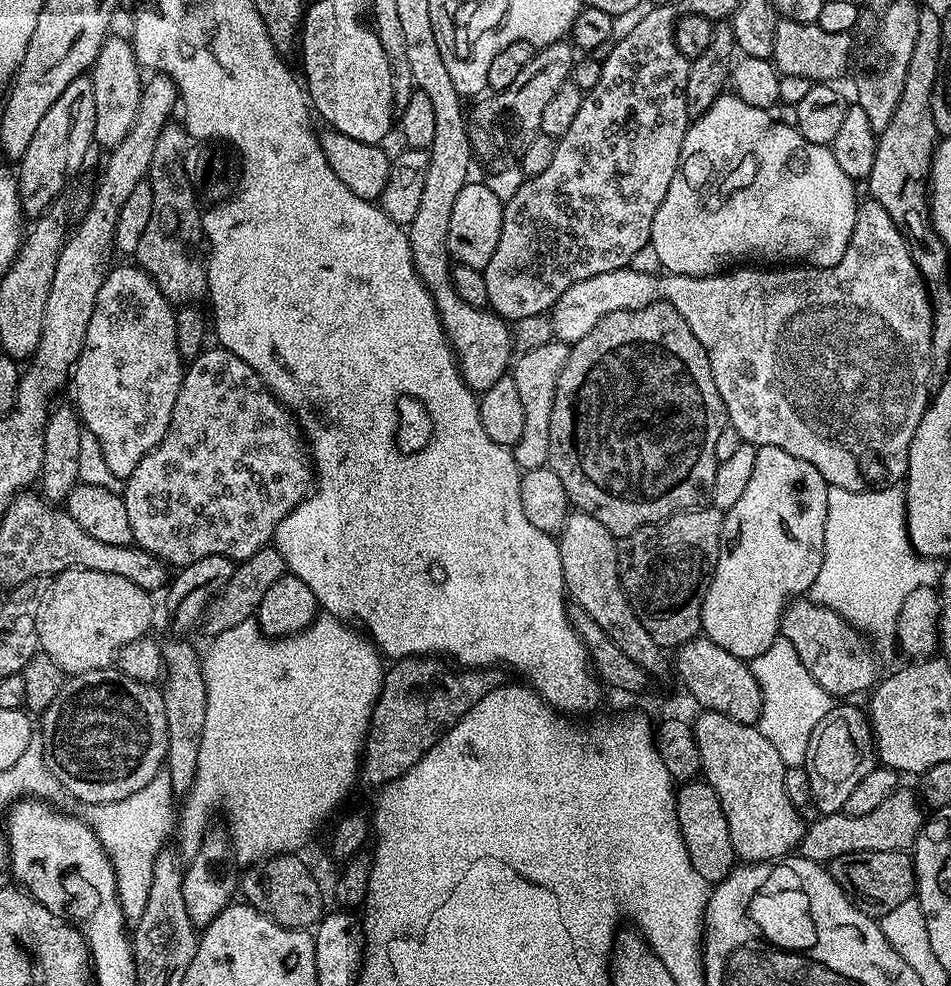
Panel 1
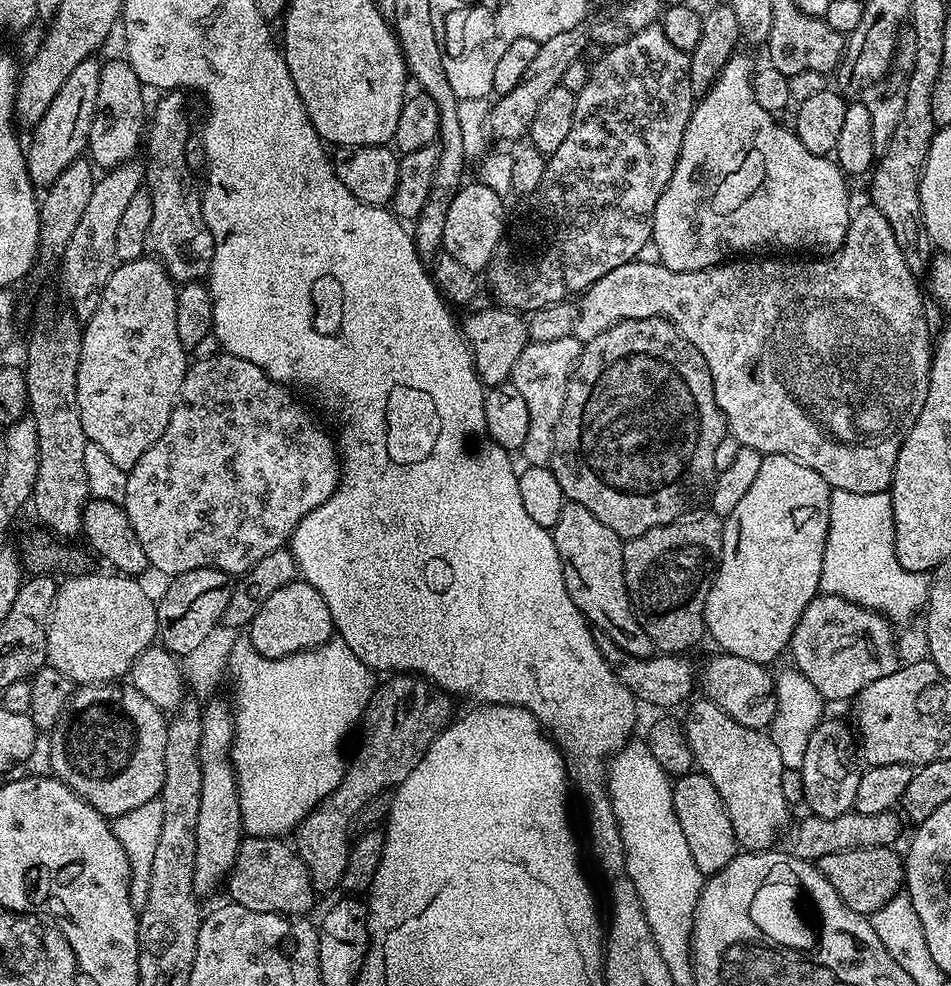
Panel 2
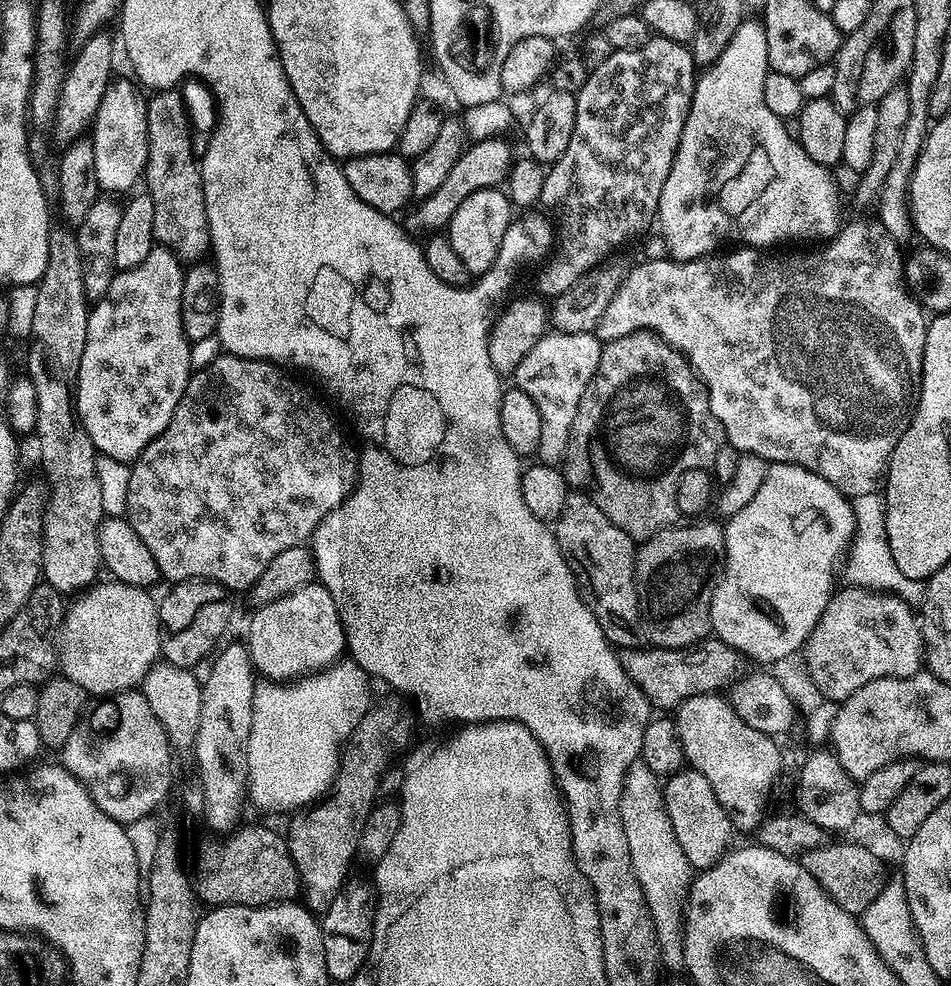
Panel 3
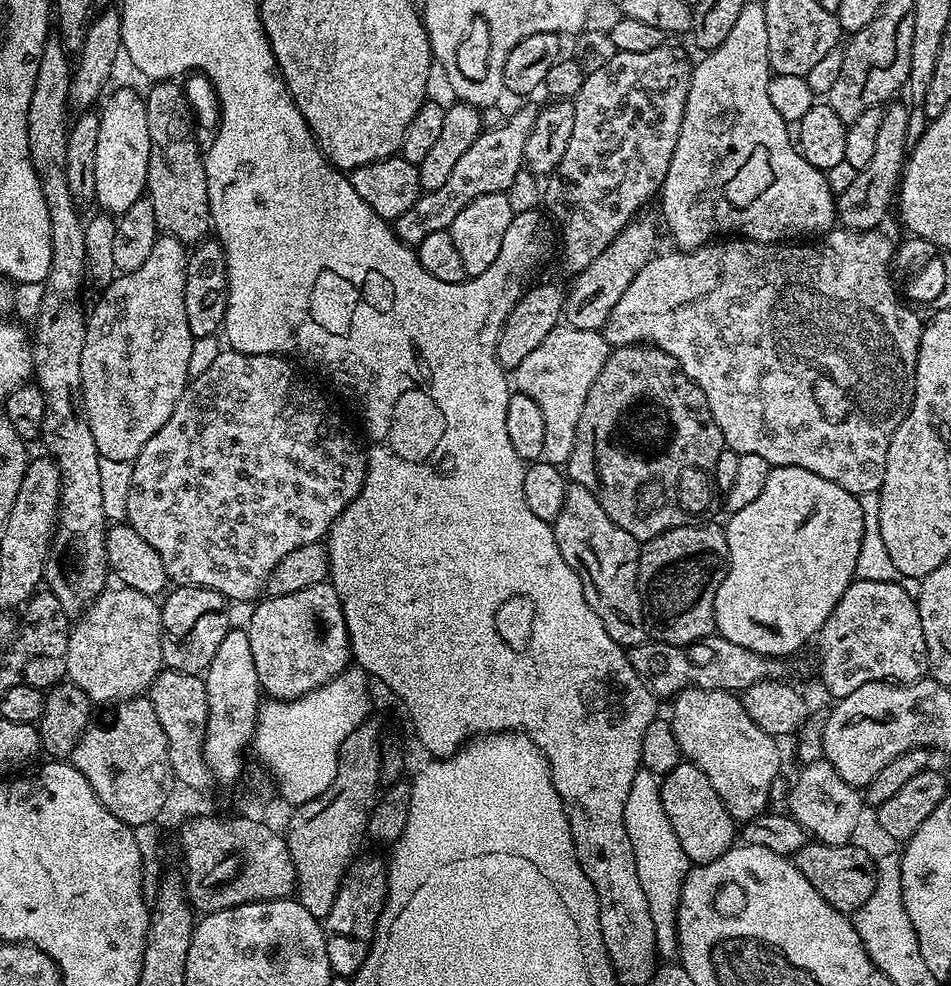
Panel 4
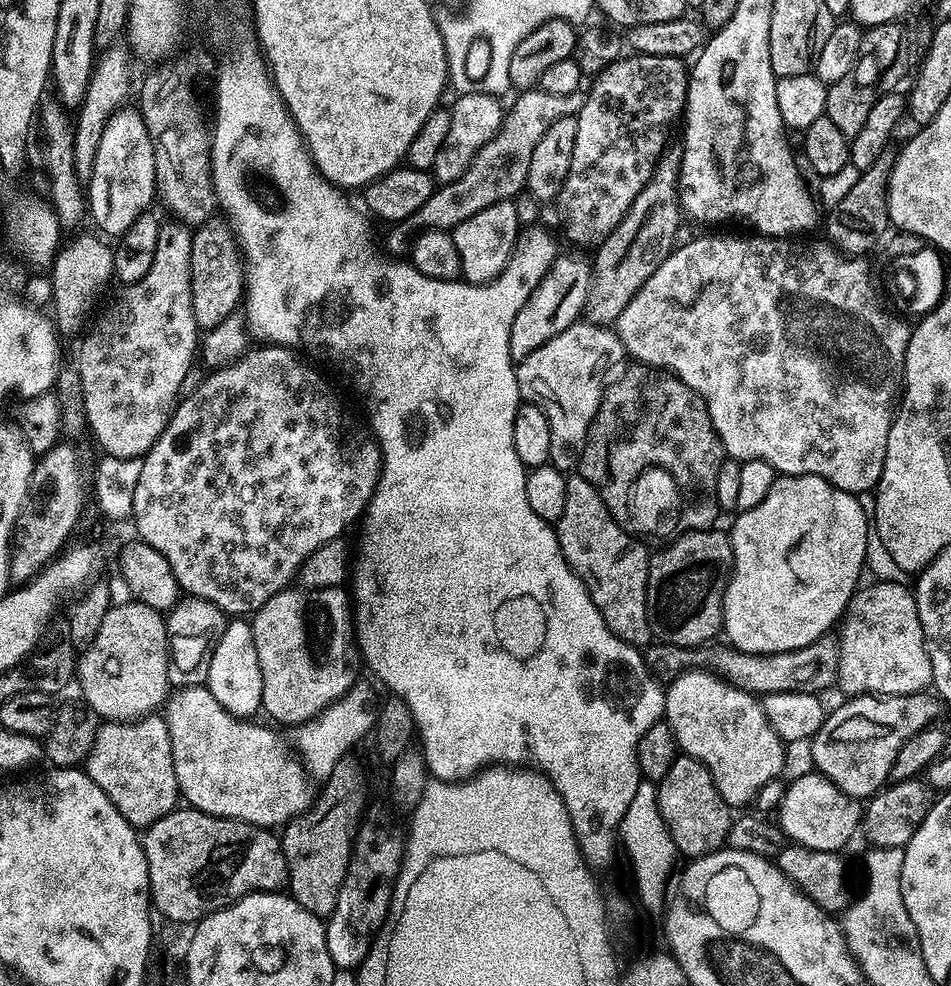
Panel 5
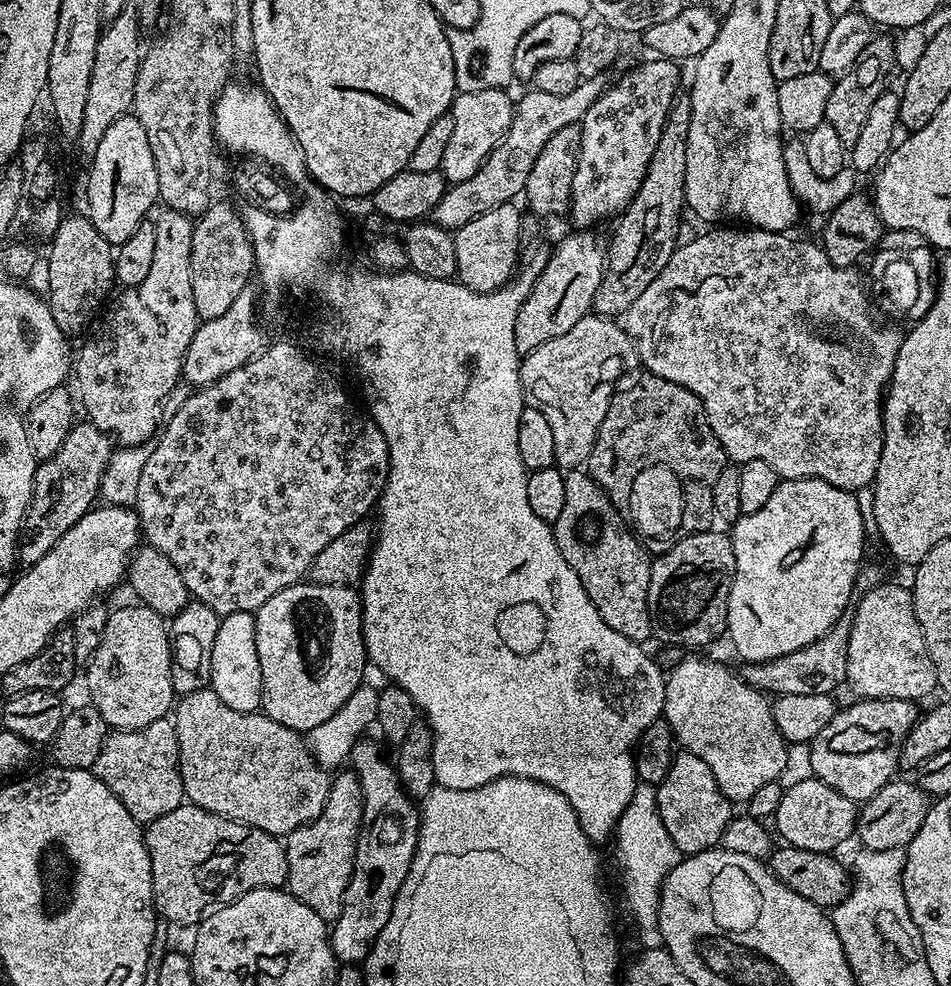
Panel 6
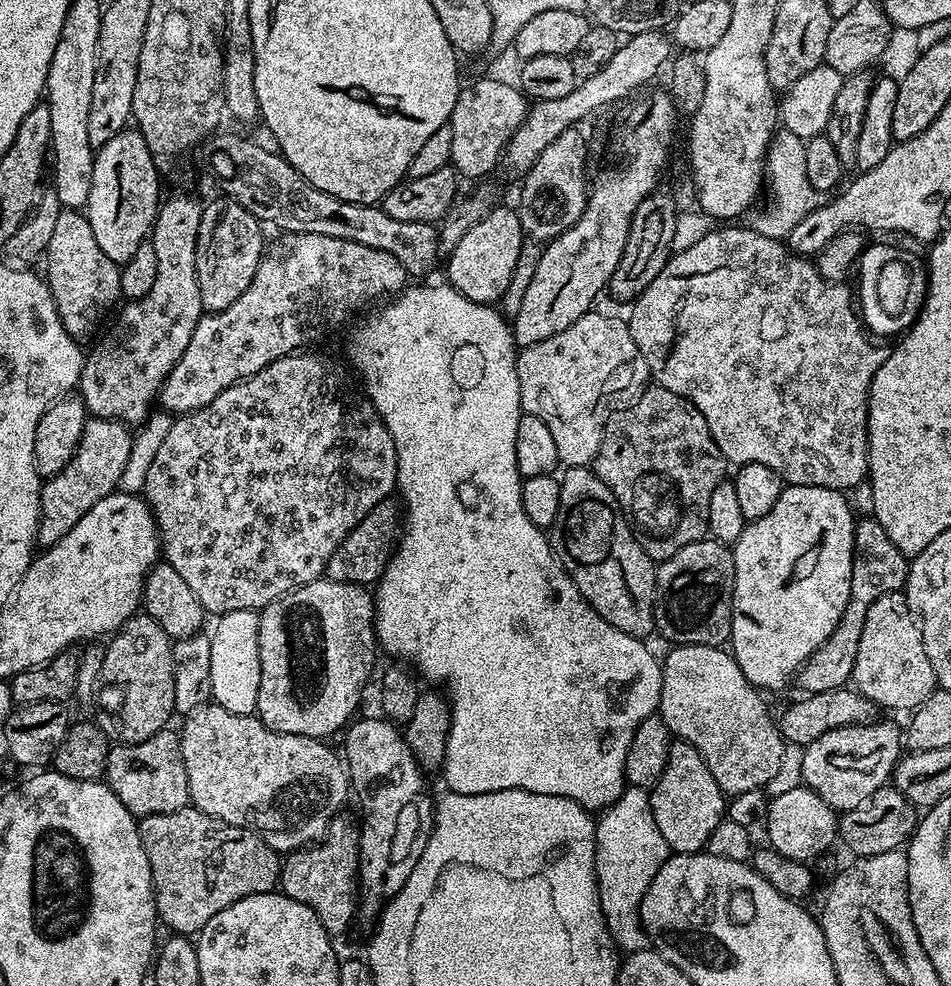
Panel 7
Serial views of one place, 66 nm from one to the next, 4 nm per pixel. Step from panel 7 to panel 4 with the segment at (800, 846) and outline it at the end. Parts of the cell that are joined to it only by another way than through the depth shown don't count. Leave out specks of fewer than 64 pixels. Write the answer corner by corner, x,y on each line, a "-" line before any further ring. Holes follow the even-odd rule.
821,758
812,764
805,764
801,772
791,781
791,792
786,801
787,811
804,827
809,837
821,844
847,844
853,839
852,831
860,824
860,815
866,809
861,793
829,760

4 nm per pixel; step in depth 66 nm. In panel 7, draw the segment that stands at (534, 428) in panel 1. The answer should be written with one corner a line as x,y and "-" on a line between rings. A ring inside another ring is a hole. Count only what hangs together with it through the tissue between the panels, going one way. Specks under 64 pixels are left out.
599,310
587,312
574,326
566,326
562,334
546,338
534,346
523,349
516,357
520,406
527,415
542,418
558,446
558,458
565,469
591,465
600,453
604,437
605,417
600,417
600,399
604,388
620,388
632,376
632,359
637,359
636,343
628,329
627,319
603,316

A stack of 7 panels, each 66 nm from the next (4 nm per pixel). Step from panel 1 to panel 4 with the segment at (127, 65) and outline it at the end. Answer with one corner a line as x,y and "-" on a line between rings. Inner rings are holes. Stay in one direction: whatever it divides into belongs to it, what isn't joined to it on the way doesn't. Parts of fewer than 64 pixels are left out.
120,88
108,101
103,101
104,109
99,109
100,125
98,126
98,158
94,158
94,178
96,179
97,205
101,204
108,214
119,214
130,210
134,202
145,195
148,186
148,163
150,162
150,126
146,118
145,97
132,88

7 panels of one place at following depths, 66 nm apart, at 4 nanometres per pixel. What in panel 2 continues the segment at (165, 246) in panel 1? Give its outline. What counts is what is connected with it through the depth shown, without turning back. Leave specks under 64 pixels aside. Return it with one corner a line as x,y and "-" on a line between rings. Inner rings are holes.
168,90
163,93
164,96
156,104
156,109
151,109
150,119
146,124
146,148
148,144
148,160
143,161
144,165
144,178
146,181
146,187
148,193
152,195
152,201
154,202
154,214
150,221
150,234
148,235
147,251
151,253
155,259
159,260
163,264
165,270
170,274
170,278
176,281
177,285
189,284
195,280
203,281
207,277
208,273
212,270
212,259
214,258
214,238
210,234
210,230
206,226
206,218
202,214
202,206
200,205
202,199
201,189
196,188
196,184
192,181
192,172
188,169
188,116
184,113
184,96
185,93
180,90

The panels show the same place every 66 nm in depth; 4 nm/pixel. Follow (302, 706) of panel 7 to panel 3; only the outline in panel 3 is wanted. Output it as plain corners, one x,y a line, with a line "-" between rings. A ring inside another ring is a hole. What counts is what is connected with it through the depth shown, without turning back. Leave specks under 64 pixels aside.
319,582
303,584
298,590
255,609
251,614
253,616
248,624
246,647
252,659
253,669
261,677
274,682
290,682
295,678
323,670
345,655
344,627
338,618
338,606
334,606
330,590
326,590

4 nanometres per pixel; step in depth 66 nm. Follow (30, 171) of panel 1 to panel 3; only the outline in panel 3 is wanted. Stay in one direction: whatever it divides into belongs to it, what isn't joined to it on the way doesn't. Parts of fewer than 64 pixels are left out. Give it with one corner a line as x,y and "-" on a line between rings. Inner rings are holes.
107,31
96,32
90,39
83,41
76,52
76,57
71,57
67,65
62,90
58,98
56,115
50,125
50,136
60,146
72,144
81,139
91,129
92,119
98,114
98,106
102,102
102,94
106,94
108,85
114,79
112,73
112,40
107,36

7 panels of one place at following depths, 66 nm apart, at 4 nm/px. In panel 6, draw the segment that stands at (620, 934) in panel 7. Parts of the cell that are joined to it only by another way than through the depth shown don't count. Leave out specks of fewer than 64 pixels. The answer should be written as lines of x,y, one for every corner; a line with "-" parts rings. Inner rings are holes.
637,783
630,798
630,806
622,810
614,833
616,844
616,864
620,867
620,880
624,883
624,900
628,903
628,912
640,931
641,945
644,948
661,947
658,917
660,915
660,891
664,879
674,870
678,853
667,839
661,838
662,814
658,814
656,790
653,785
-
656,839
660,840
656,840
-
652,840
656,840
652,844

